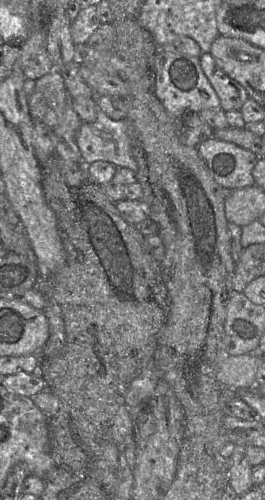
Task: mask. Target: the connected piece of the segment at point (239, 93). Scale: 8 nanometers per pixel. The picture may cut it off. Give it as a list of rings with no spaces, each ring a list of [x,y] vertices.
[[[210,53],[200,57],[203,72],[216,91],[223,111],[241,110],[249,95],[245,88],[230,78],[217,64]]]

